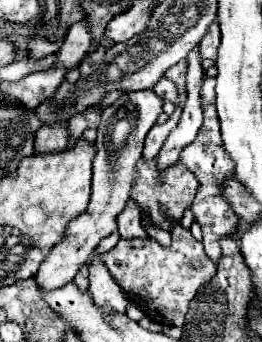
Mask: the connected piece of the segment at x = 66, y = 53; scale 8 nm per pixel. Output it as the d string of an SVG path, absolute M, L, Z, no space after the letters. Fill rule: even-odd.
M84 18L80 22L72 24L62 48L58 50L58 62L54 64L54 68L74 68L74 66L78 66L82 62L82 58L86 56L90 42L92 42L92 34L90 34L88 20Z

